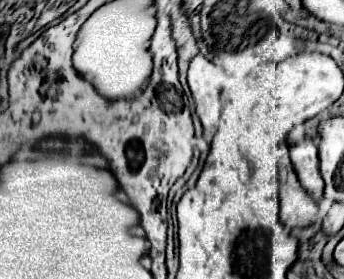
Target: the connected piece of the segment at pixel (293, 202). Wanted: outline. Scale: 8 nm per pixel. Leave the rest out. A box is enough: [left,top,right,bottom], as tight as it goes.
[279,156,319,230]

